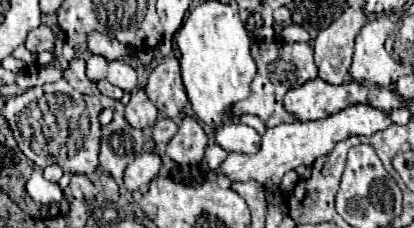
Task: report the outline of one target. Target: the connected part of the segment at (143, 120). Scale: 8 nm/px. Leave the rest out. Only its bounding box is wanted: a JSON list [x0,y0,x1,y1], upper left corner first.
[125,88,157,128]

